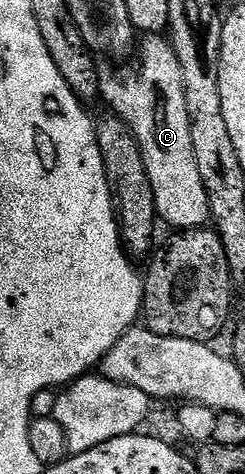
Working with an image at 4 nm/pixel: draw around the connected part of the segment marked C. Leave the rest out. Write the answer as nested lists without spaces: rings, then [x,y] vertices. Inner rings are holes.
[[[152,34],[147,37],[148,40],[139,45],[140,69],[133,76],[111,76],[106,70],[100,72],[100,96],[109,104],[111,111],[130,126],[138,146],[142,150],[142,158],[146,162],[146,174],[150,174],[150,186],[154,190],[154,202],[156,203],[156,214],[161,221],[164,220],[172,227],[172,230],[187,230],[189,228],[202,228],[210,220],[210,202],[206,198],[206,186],[202,186],[202,174],[198,174],[198,162],[194,162],[194,142],[190,138],[190,114],[186,110],[186,82],[182,82],[182,66],[178,63],[178,54],[174,54],[171,40],[160,34]]]

